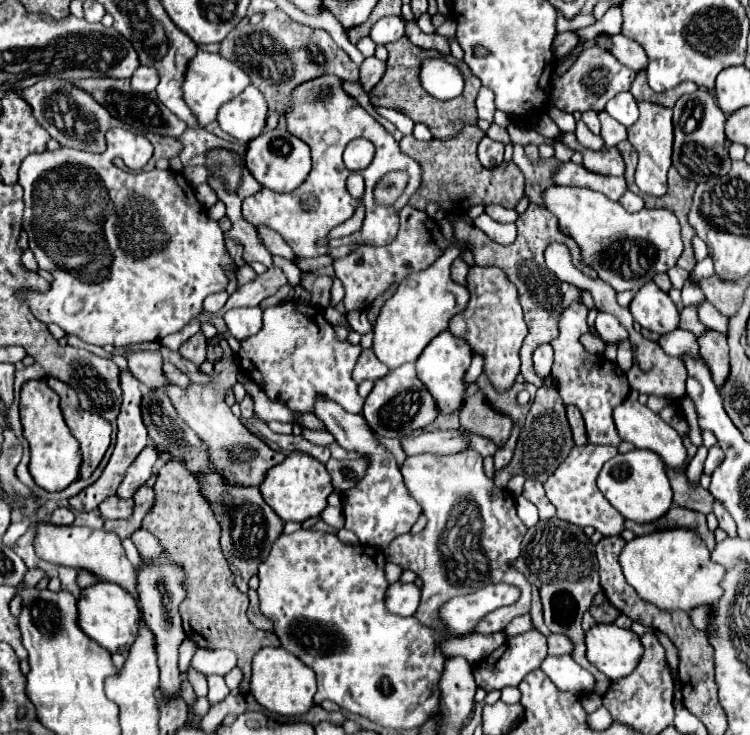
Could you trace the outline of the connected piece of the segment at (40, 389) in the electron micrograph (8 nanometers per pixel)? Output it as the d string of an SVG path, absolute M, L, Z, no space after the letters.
M30 380L22 386L22 400L20 400L20 422L22 422L22 434L30 444L30 474L34 482L46 490L46 492L60 492L68 484L72 484L78 478L80 472L80 444L70 434L60 406L58 396L52 388L48 388L46 380Z

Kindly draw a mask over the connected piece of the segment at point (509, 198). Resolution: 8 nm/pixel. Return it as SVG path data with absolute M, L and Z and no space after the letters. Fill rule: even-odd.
M464 126L460 134L450 140L428 140L420 142L414 136L404 136L400 148L404 154L414 158L422 166L422 186L410 198L410 206L416 210L426 210L426 204L434 202L448 214L466 214L468 208L482 204L500 204L504 208L514 208L524 196L524 176L514 162L502 162L496 168L484 168L476 156L476 144L482 140L484 132L478 126Z

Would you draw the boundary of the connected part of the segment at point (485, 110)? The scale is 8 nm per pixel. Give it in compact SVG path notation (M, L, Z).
M480 88L478 98L476 98L476 110L478 110L480 118L492 122L492 116L494 116L496 108L494 108L494 94L488 88Z

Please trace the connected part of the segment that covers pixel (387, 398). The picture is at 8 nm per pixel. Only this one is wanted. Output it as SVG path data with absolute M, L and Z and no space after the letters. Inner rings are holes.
M404 364L394 372L388 372L384 378L380 378L374 384L372 392L364 402L362 414L368 426L376 434L386 438L404 438L404 436L410 436L414 430L434 422L434 418L438 416L438 410L436 410L434 398L428 394L426 386L418 380L414 364Z

